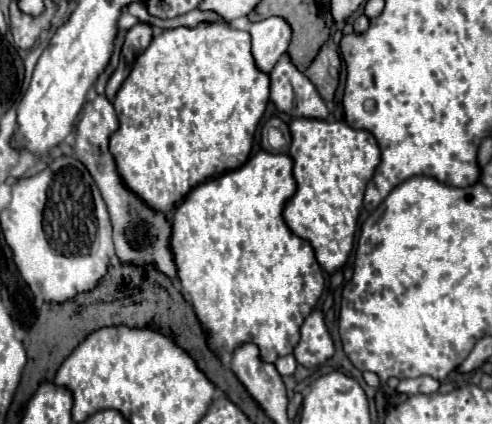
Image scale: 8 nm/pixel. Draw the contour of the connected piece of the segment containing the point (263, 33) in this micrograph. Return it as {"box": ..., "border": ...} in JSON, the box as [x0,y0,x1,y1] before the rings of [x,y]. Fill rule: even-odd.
{"box":[248,16,292,72],"border":[[[270,16],[260,22],[252,22],[248,28],[252,36],[252,56],[260,70],[270,72],[278,58],[288,50],[292,28],[280,16]]]}

